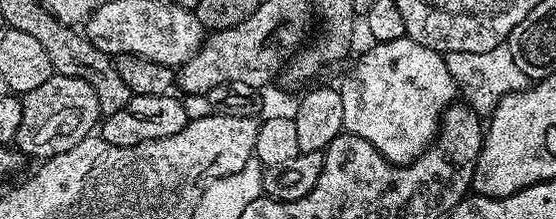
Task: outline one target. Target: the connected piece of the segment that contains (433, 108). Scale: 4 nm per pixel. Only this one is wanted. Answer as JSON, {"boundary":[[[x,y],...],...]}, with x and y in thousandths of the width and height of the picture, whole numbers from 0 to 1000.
{"boundary":[[[737,164],[710,174],[710,192],[671,192],[665,205],[665,219],[644,265],[642,297],[622,338],[621,370],[610,384],[610,416],[617,447],[619,598],[667,648],[667,667],[674,667],[674,685],[682,685],[682,703],[689,703],[689,721],[696,721],[705,749],[736,749],[754,703],[766,694],[788,616],[793,575],[793,530],[806,502],[809,475],[824,452],[822,384],[811,356],[811,320],[804,320],[804,283],[799,251],[775,228],[768,210],[754,210],[754,192],[746,192]]]}

